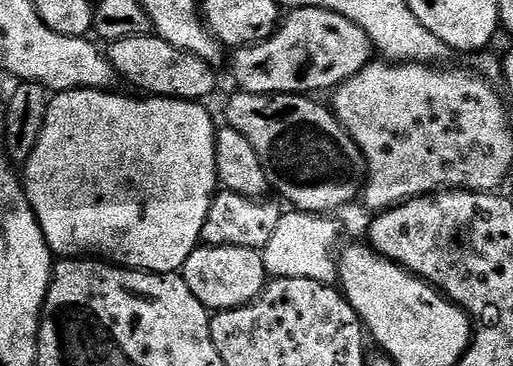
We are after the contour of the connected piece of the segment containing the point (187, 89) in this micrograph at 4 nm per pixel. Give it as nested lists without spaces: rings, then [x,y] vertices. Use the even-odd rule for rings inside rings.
[[[152,33],[134,35],[130,39],[118,39],[107,46],[106,56],[116,69],[117,78],[129,81],[141,94],[154,97],[173,97],[179,101],[203,102],[203,97],[217,92],[218,73],[211,65],[207,65],[198,55],[190,55],[190,51],[182,51],[166,39]]]

